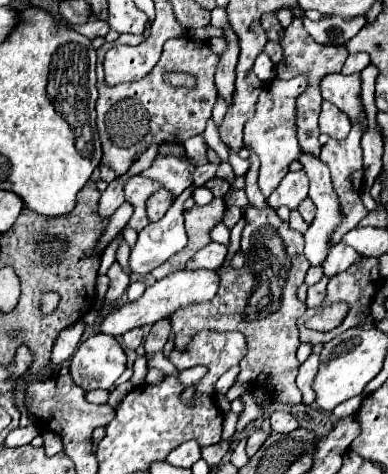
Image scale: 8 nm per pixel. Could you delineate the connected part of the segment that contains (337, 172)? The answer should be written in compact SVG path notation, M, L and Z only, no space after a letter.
M356 121L348 133L346 139L338 141L338 139L330 139L320 153L320 159L330 167L332 173L332 183L334 183L334 191L338 193L338 199L342 201L342 213L344 213L344 223L342 229L338 229L338 233L346 233L350 229L354 229L358 225L360 219L364 219L368 215L368 209L362 205L360 201L360 189L362 189L362 175L364 175L364 167L362 167L362 149L360 149L360 137L362 137L362 121Z

